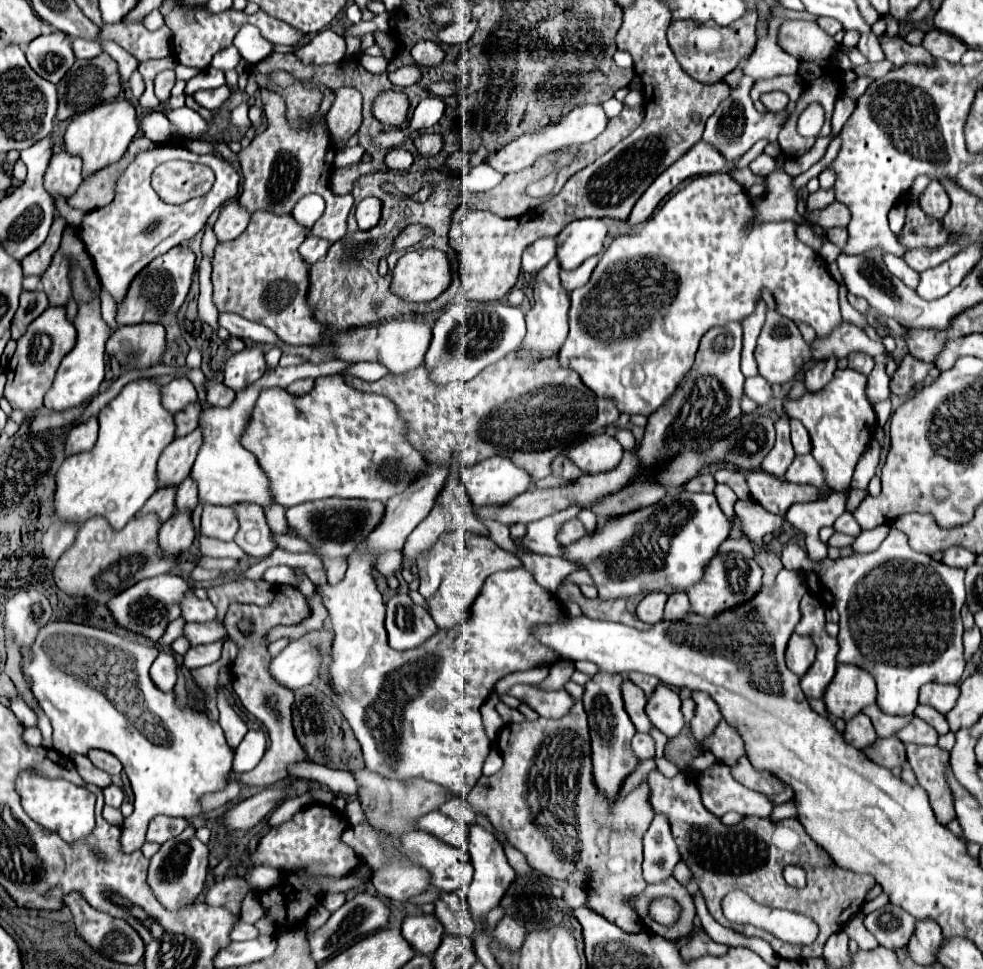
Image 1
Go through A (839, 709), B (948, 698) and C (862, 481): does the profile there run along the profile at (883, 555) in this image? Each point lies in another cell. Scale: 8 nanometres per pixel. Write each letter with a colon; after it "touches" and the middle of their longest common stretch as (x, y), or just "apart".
A: touches (867, 672)
B: touches (935, 682)
C: apart

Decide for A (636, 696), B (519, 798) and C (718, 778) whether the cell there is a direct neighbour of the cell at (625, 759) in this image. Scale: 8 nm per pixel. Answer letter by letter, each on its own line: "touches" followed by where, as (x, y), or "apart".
A: touches (624, 707)
B: touches (591, 757)
C: apart

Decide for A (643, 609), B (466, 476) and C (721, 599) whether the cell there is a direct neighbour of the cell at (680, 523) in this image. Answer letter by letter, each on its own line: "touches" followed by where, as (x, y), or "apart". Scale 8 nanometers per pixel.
A: touches (652, 592)
B: apart
C: touches (702, 574)

